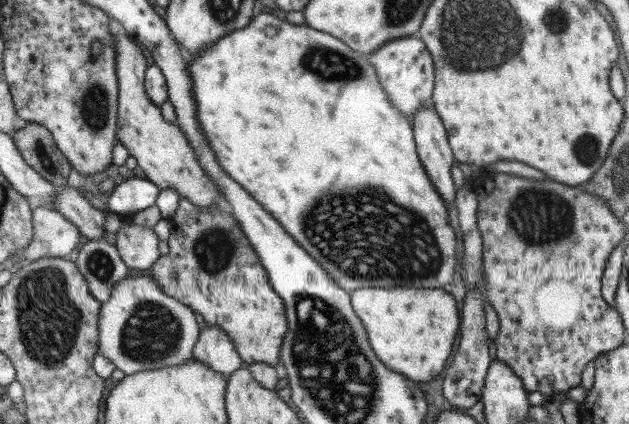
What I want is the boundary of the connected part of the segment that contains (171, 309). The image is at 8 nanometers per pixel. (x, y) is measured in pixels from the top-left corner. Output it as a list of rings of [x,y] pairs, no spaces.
[[[124,278],[115,285],[111,298],[102,303],[99,354],[110,358],[125,375],[187,364],[195,359],[194,348],[202,332],[195,314],[190,306],[163,291],[153,278]]]

